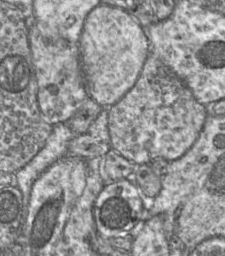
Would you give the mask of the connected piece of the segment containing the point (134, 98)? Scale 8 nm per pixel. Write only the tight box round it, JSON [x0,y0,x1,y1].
[108,52,208,165]

